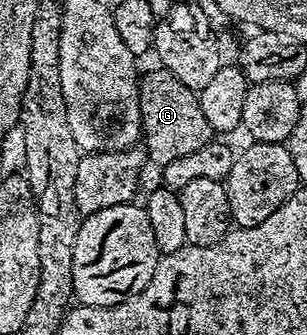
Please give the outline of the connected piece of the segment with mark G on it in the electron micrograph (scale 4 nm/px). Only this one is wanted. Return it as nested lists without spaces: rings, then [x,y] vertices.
[[[162,67],[154,68],[155,69],[149,70],[148,73],[146,70],[139,79],[139,102],[141,103],[141,119],[143,120],[143,124],[141,126],[141,141],[145,146],[146,160],[150,162],[150,164],[152,161],[156,167],[162,167],[164,165],[168,165],[169,163],[173,163],[173,159],[181,159],[181,155],[193,155],[193,151],[201,151],[201,147],[205,147],[212,141],[213,130],[209,127],[209,119],[205,119],[205,111],[201,111],[201,103],[199,102],[198,92],[194,89],[190,89],[189,87],[185,87],[185,83],[181,83],[181,79],[174,77],[168,69],[164,69]]]

